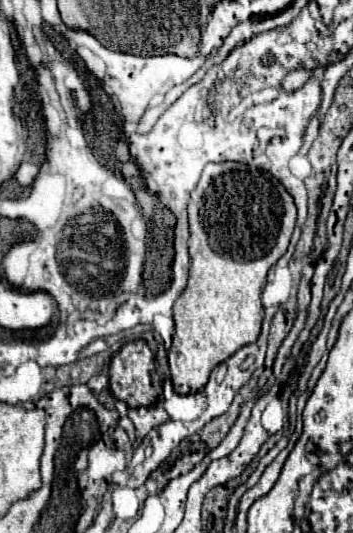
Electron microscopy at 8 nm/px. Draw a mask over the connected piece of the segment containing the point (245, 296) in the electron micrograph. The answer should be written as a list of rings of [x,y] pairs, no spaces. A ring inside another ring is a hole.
[[[224,161],[224,163],[210,163],[204,171],[210,169],[210,185],[202,195],[202,185],[192,191],[192,199],[188,203],[188,225],[190,225],[190,277],[188,287],[176,299],[174,311],[174,335],[172,347],[168,351],[170,361],[170,375],[174,391],[180,395],[198,393],[208,383],[210,371],[234,355],[240,347],[254,343],[260,335],[260,325],[264,317],[264,307],[260,301],[262,289],[266,285],[266,275],[270,267],[286,253],[294,225],[296,225],[296,205],[292,195],[286,187],[266,171],[250,169],[246,163]]]

